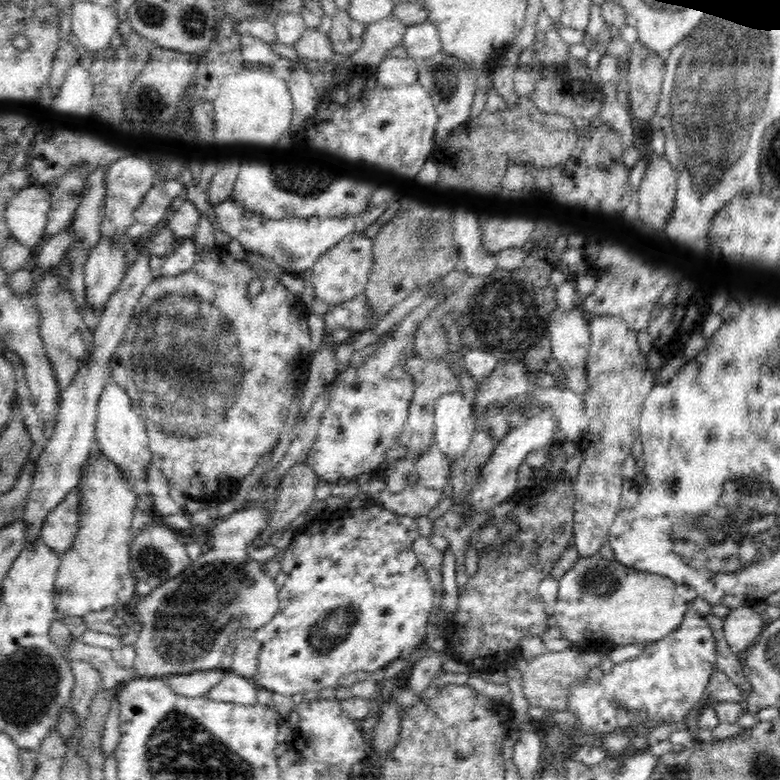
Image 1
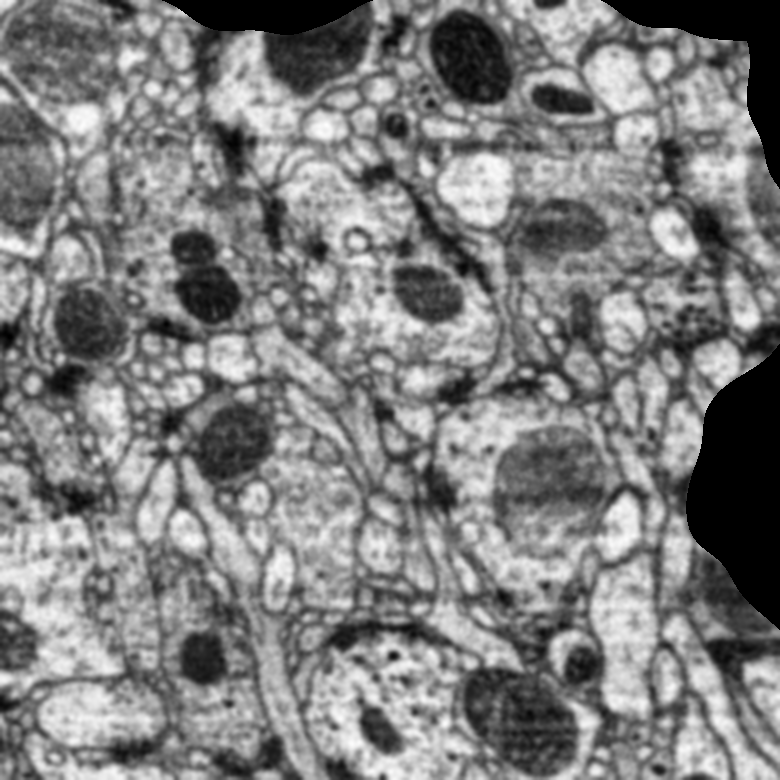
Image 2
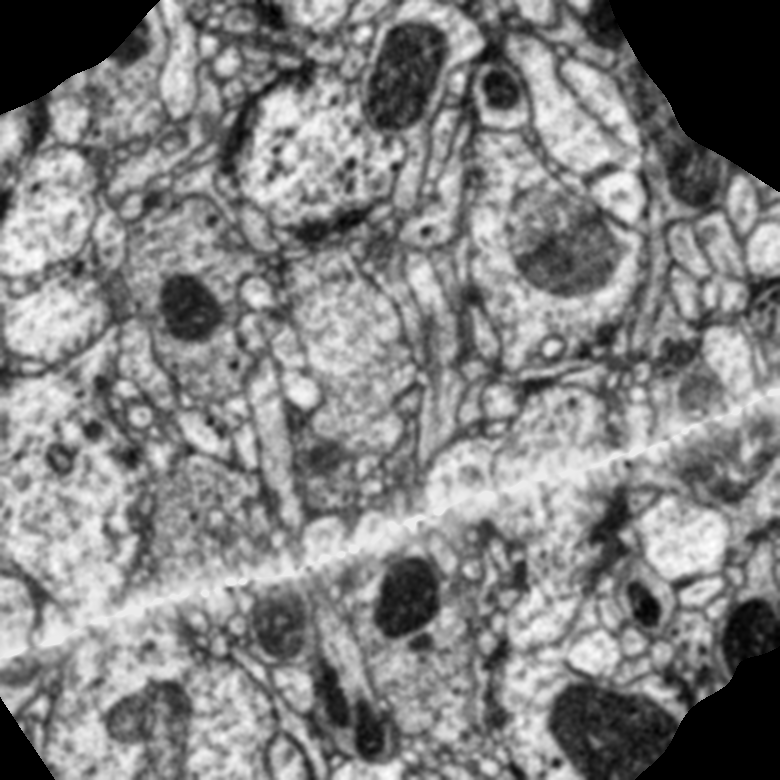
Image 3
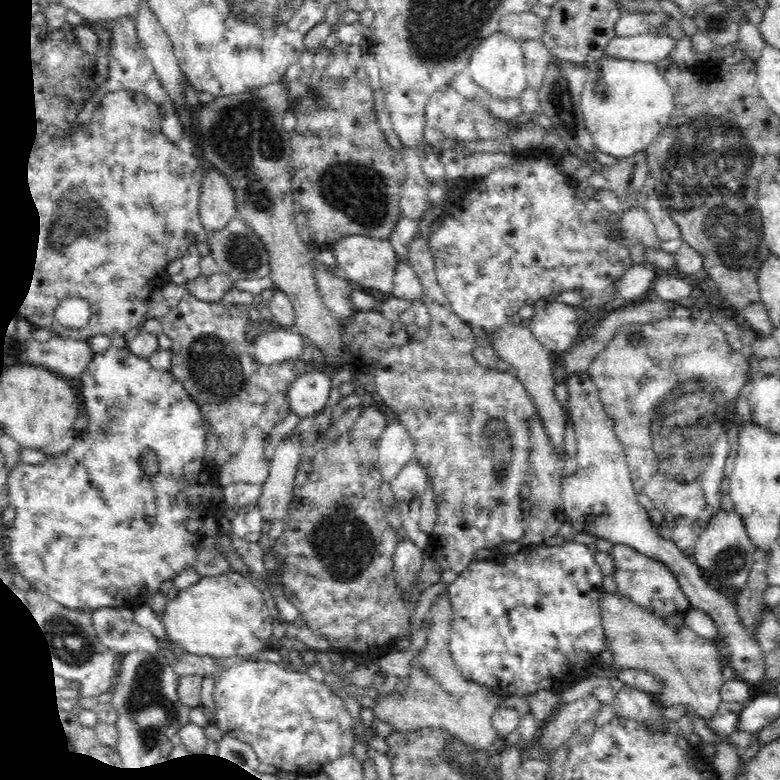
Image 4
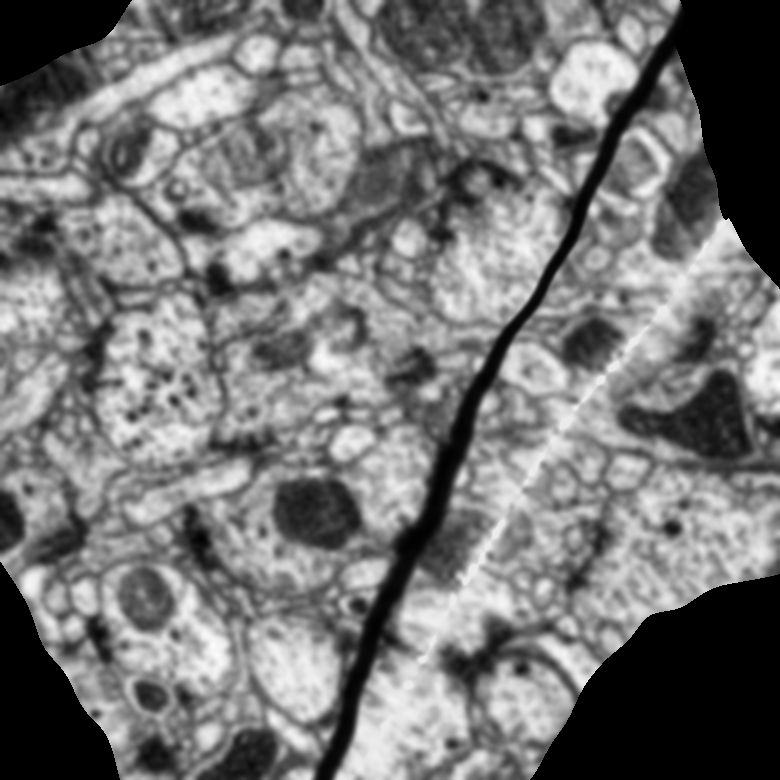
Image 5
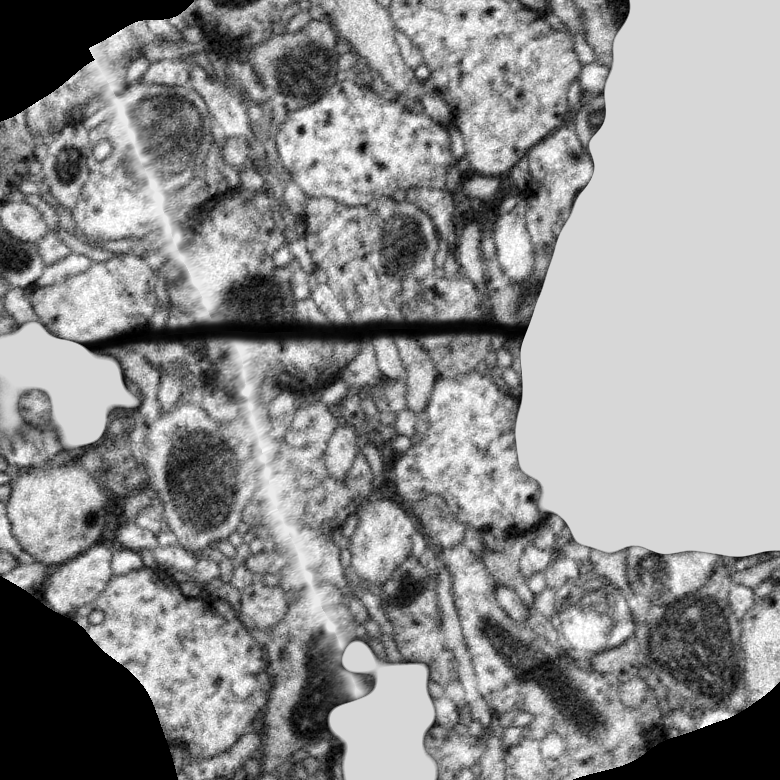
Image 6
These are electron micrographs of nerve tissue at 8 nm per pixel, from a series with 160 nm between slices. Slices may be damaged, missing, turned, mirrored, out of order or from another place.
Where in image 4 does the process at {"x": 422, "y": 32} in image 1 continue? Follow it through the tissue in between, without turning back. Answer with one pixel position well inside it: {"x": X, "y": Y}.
{"x": 498, "y": 66}

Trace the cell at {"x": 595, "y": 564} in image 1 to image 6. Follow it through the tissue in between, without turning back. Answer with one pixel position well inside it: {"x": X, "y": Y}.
{"x": 103, "y": 308}

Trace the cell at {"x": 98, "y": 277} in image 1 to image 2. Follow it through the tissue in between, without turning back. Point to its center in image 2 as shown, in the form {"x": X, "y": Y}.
{"x": 624, "y": 393}

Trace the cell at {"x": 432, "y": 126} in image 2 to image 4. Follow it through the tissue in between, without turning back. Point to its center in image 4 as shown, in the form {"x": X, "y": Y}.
{"x": 653, "y": 47}

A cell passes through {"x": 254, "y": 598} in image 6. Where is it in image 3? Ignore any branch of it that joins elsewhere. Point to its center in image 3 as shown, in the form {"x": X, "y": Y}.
{"x": 294, "y": 684}

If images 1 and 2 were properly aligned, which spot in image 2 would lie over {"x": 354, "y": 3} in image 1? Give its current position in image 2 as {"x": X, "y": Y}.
{"x": 385, "y": 82}

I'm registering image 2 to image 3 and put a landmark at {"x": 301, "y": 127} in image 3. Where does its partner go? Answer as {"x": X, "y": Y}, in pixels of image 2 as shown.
{"x": 397, "y": 736}

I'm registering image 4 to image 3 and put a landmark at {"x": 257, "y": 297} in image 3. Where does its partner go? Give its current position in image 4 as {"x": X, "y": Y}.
{"x": 409, "y": 529}

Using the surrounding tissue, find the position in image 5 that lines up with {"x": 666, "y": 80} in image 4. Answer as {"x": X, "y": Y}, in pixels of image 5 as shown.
{"x": 600, "y": 30}

